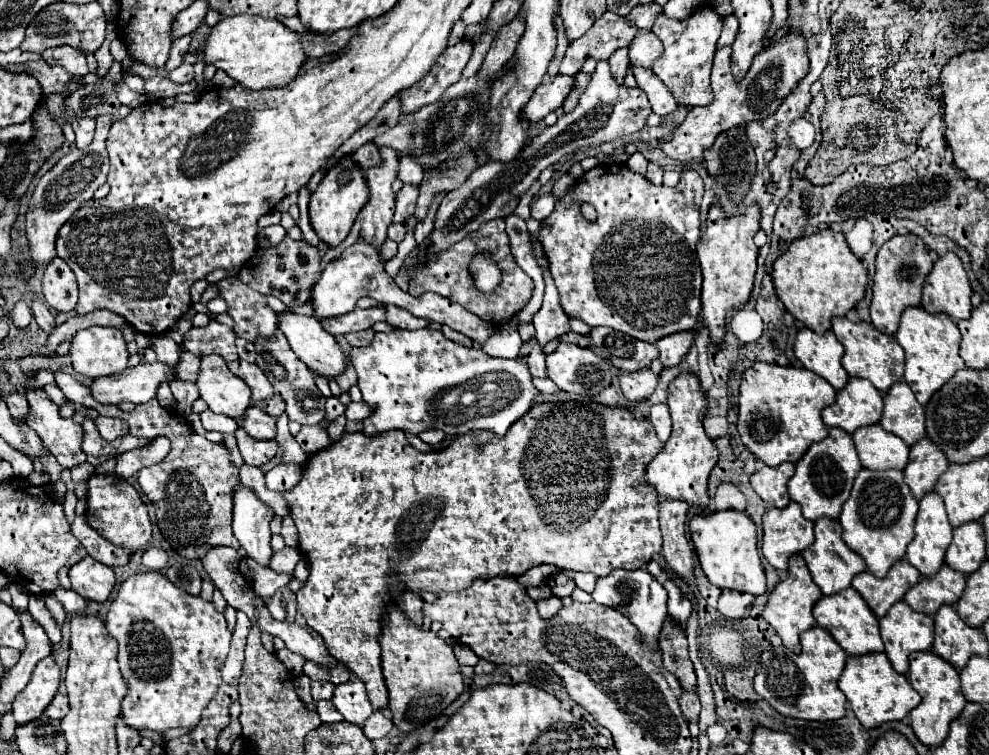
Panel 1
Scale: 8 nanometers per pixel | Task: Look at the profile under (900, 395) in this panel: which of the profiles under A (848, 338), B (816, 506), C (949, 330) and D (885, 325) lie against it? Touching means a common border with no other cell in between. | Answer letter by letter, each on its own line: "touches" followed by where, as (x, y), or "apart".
A: touches (891, 385)
B: apart
C: touches (913, 393)
D: apart

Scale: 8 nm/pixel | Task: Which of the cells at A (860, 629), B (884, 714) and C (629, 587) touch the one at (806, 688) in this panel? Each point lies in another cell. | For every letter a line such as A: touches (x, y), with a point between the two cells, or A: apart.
A: touches (833, 638)
B: touches (839, 685)
C: apart

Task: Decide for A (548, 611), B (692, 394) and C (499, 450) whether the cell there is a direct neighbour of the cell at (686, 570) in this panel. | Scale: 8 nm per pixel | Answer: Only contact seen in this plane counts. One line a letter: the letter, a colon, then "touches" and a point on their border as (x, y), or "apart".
A: apart
B: touches (676, 499)
C: touches (659, 526)

